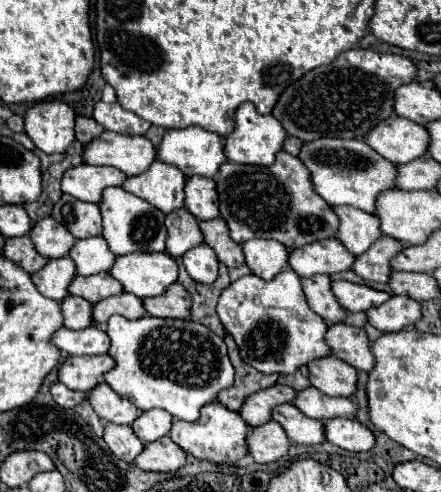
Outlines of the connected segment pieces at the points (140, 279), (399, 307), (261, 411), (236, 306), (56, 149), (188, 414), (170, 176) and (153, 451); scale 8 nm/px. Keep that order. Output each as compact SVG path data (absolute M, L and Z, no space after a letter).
M128 253L116 257L110 275L122 283L126 293L154 297L178 279L178 267L166 253Z
M392 295L380 307L366 311L368 323L384 333L400 331L402 327L414 325L420 319L420 305L406 295Z
M272 385L268 389L262 389L260 393L252 393L248 401L238 409L240 415L244 415L244 421L248 421L250 427L258 427L266 421L270 421L270 413L276 405L290 403L296 397L296 391L288 385Z
M292 269L278 273L272 281L262 281L256 275L240 277L222 291L216 313L236 341L244 363L262 373L294 373L298 367L330 353L324 343L328 325L308 307L300 277Z
M64 101L30 105L24 115L24 133L44 153L64 153L74 137L74 109Z
M112 315L106 333L110 337L108 355L116 365L104 373L104 381L142 411L158 407L166 409L174 419L196 421L200 407L216 401L216 393L234 381L234 367L228 359L224 339L200 323L156 319L150 315L128 321Z
M156 159L146 173L126 177L124 189L148 203L162 213L170 213L184 205L184 173L180 169Z
M160 437L160 441L152 441L152 443L146 443L144 447L144 453L140 453L134 461L142 471L178 471L184 463L186 463L186 453L170 439L170 437Z

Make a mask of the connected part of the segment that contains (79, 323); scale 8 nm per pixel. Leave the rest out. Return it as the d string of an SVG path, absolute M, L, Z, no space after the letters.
M68 295L64 301L60 301L60 309L64 311L64 327L86 329L92 325L92 305L82 297Z

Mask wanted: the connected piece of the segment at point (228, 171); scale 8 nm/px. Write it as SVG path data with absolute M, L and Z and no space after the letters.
M286 151L276 153L276 161L270 167L262 165L240 165L240 163L224 163L218 169L218 175L214 177L216 181L216 191L218 191L218 207L220 207L220 217L226 221L230 229L230 237L236 243L244 243L254 237L262 239L274 239L280 241L284 247L294 249L294 247L304 247L306 243L312 241L322 241L328 237L336 237L338 229L338 217L334 215L332 207L324 203L314 191L310 183L310 171L302 165L302 161Z

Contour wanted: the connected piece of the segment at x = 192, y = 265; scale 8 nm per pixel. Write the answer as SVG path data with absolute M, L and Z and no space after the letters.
M198 245L198 247L192 247L188 253L184 253L182 265L186 267L188 275L194 281L208 285L218 277L218 259L208 245Z

